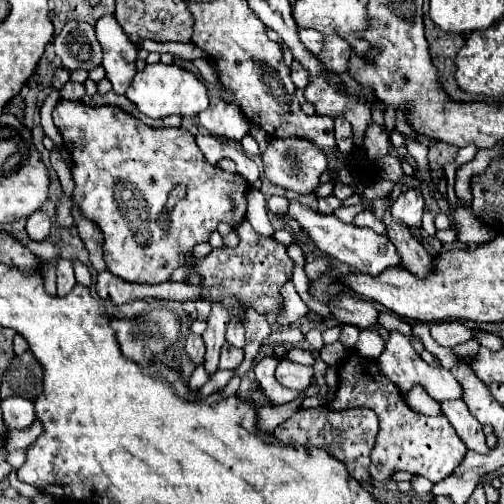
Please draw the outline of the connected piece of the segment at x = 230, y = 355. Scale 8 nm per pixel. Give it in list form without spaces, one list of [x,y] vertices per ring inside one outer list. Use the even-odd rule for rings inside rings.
[[[224,343],[220,351],[220,369],[236,369],[240,363],[242,363],[242,349]]]

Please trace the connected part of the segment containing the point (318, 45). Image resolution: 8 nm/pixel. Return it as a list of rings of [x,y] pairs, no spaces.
[[[300,29],[298,33],[300,33],[302,43],[306,45],[306,49],[308,49],[312,55],[322,53],[322,39],[324,39],[322,33],[318,33],[318,31],[314,31],[314,29]]]

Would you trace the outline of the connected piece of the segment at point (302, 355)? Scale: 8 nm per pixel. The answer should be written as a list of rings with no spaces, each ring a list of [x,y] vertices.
[[[294,345],[294,347],[286,349],[286,353],[284,353],[282,357],[278,357],[276,353],[272,353],[272,357],[276,357],[278,361],[286,359],[286,361],[294,361],[294,363],[302,363],[302,365],[314,365],[314,363],[316,363],[316,357],[314,357],[314,353],[312,353],[310,349],[298,347],[298,345]]]

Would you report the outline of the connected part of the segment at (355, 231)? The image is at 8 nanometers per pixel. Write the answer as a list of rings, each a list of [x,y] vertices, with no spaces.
[[[292,199],[290,205],[288,205],[288,211],[286,215],[290,219],[294,219],[304,231],[306,235],[310,237],[310,241],[314,243],[314,247],[324,253],[324,255],[330,255],[346,265],[350,265],[354,271],[360,271],[360,273],[368,273],[368,275],[378,275],[382,273],[386,267],[390,265],[400,265],[402,259],[398,257],[392,241],[386,237],[386,235],[380,235],[376,233],[374,229],[368,229],[368,227],[358,227],[358,225],[352,225],[352,223],[344,223],[340,221],[338,217],[334,215],[324,215],[324,213],[318,213],[306,205],[302,205],[300,201]]]

